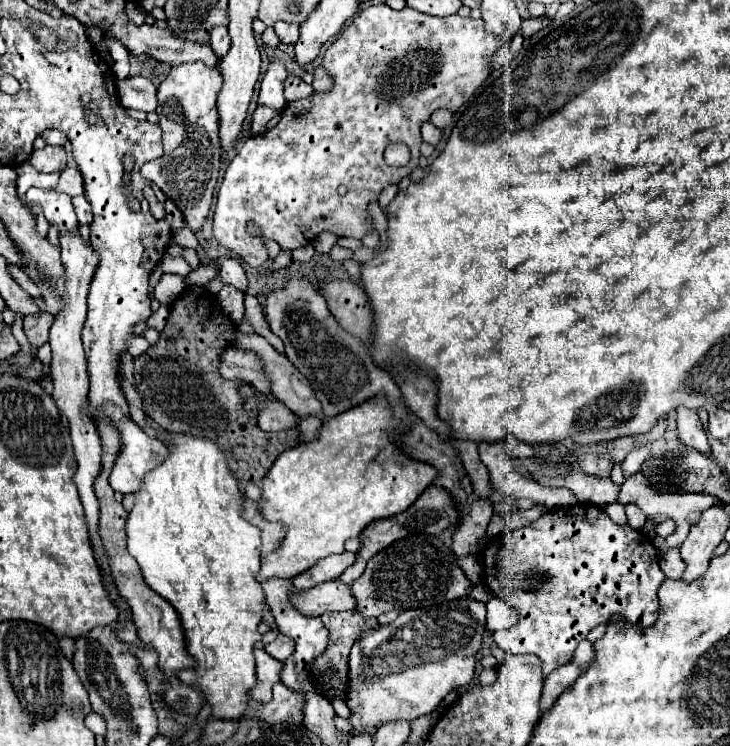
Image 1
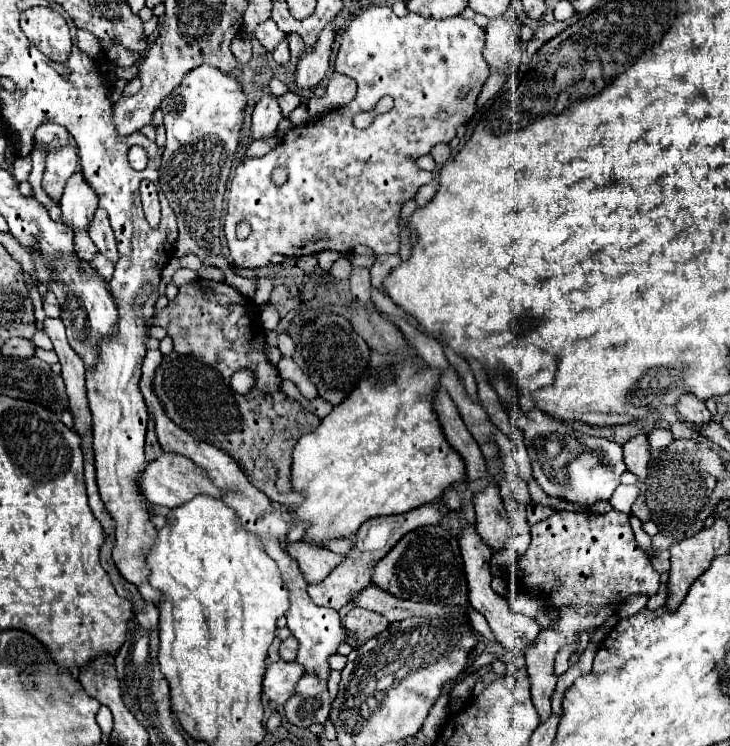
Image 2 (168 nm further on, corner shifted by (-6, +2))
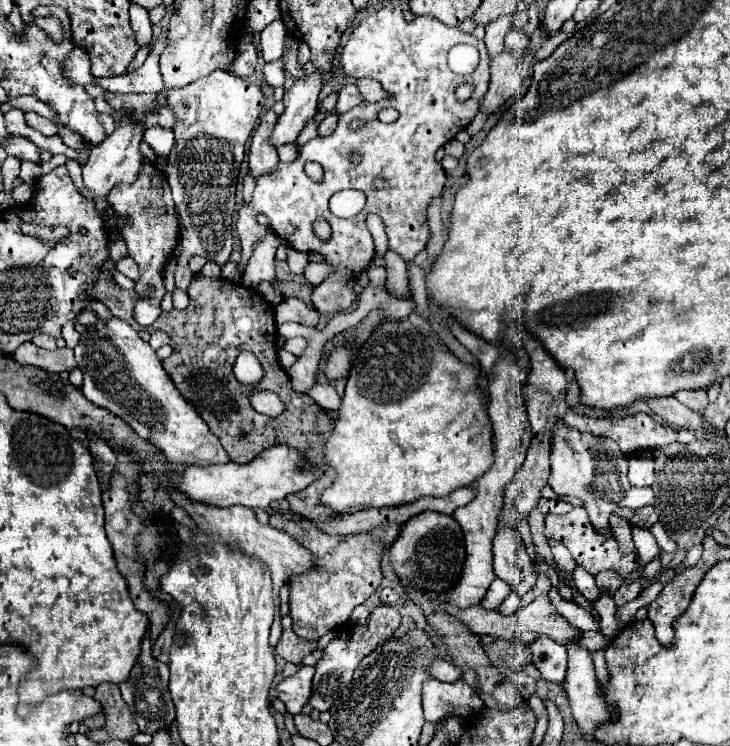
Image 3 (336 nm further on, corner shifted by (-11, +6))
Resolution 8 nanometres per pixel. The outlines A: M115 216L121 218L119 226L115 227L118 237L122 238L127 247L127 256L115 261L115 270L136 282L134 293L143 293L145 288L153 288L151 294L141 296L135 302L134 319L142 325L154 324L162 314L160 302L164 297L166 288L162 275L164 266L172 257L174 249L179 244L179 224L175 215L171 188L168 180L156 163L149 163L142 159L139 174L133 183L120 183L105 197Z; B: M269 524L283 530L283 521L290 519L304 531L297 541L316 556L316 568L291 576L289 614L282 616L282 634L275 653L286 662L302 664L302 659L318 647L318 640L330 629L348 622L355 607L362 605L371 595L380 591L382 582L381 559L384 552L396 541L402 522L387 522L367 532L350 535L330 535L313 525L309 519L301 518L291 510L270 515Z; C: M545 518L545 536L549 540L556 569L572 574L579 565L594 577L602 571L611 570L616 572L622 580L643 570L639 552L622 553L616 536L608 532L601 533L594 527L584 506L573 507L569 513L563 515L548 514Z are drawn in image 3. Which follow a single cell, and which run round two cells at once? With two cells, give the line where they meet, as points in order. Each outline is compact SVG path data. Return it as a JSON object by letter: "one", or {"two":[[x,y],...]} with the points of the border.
{"A":{"two":[[127,256],[138,267],[139,276],[136,282]]},"B":{"two":[[289,613],[292,619],[292,628],[298,636],[317,640]]},"C":{"two":[[549,540],[553,539],[562,543],[577,564]]}}

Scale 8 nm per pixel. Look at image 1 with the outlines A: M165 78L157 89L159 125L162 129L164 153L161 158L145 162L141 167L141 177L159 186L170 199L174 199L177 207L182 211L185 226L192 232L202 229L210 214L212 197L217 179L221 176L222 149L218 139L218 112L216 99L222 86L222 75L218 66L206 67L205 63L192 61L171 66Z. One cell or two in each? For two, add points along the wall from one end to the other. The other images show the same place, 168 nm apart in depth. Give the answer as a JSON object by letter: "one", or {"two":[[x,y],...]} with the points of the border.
{"A":"one"}

